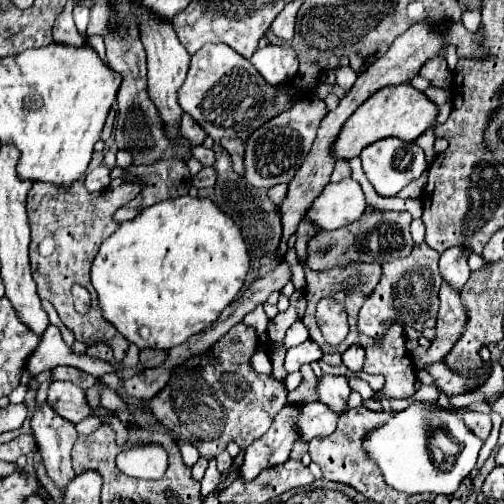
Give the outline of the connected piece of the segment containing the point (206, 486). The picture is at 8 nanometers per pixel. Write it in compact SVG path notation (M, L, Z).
M216 459L209 460L205 475L201 481L201 501L212 491L214 491L219 484L221 473L217 470Z

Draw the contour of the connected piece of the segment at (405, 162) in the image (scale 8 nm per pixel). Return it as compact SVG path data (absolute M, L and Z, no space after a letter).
M387 137L387 139L375 141L373 145L365 147L359 157L363 161L363 171L365 171L367 179L371 181L377 195L381 195L381 197L395 197L405 185L419 179L419 175L427 169L423 149L419 149L415 143L405 143L397 137Z

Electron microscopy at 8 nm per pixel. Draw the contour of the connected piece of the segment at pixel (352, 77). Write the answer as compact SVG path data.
M341 67L335 70L336 84L343 87L345 93L349 93L349 89L353 87L353 83L357 81L357 73L351 67Z

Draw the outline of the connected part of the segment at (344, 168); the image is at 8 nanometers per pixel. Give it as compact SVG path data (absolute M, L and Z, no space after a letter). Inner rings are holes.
M345 160L337 161L331 174L330 181L337 182L351 175L349 164Z

